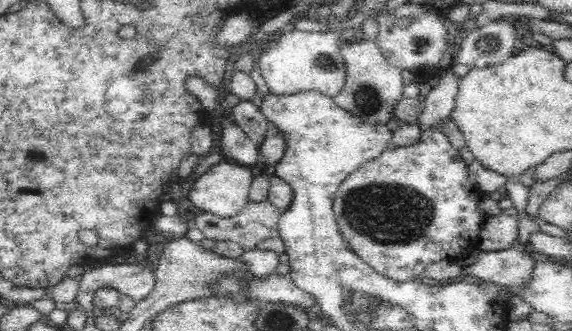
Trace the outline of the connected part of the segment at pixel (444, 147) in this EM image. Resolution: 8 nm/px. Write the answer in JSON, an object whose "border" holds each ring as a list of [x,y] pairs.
{"border":[[[471,30],[461,31],[450,48],[450,66],[440,75],[439,83],[431,89],[423,102],[423,115],[419,117],[419,124],[424,128],[424,134],[419,142],[401,150],[387,149],[381,151],[375,158],[369,159],[358,166],[338,186],[333,204],[338,230],[345,242],[353,247],[353,252],[361,257],[373,270],[395,281],[417,279],[423,270],[439,260],[453,260],[462,250],[471,250],[480,244],[480,230],[485,215],[479,209],[482,192],[467,176],[466,163],[450,144],[443,133],[431,131],[431,123],[453,112],[459,79],[454,74],[454,58],[458,49],[458,42]]]}

